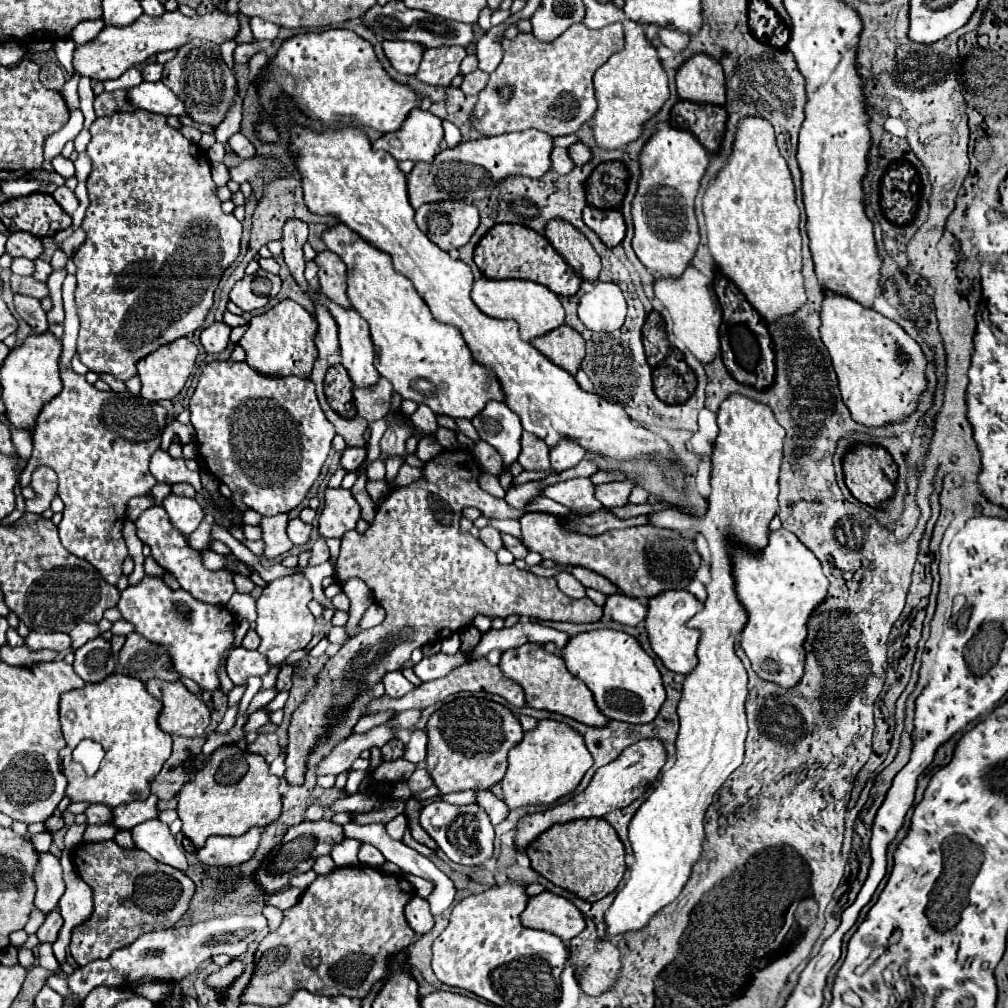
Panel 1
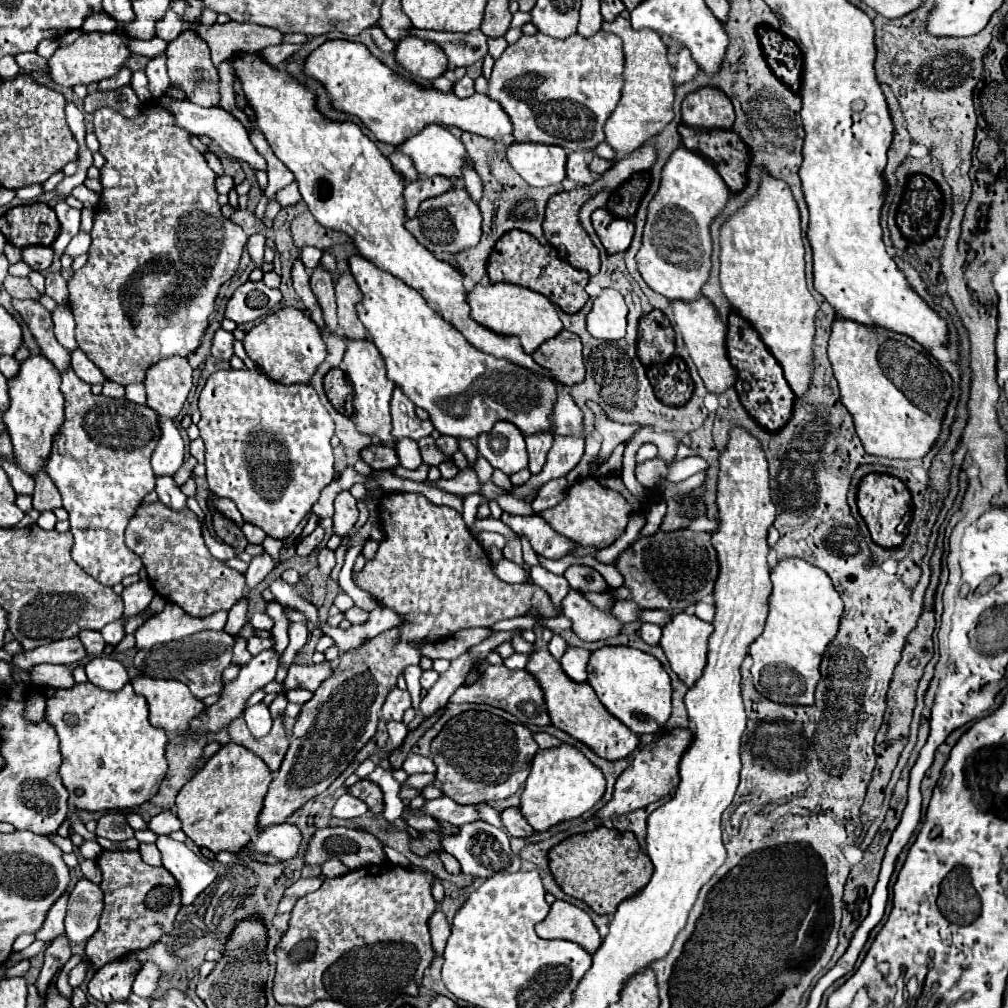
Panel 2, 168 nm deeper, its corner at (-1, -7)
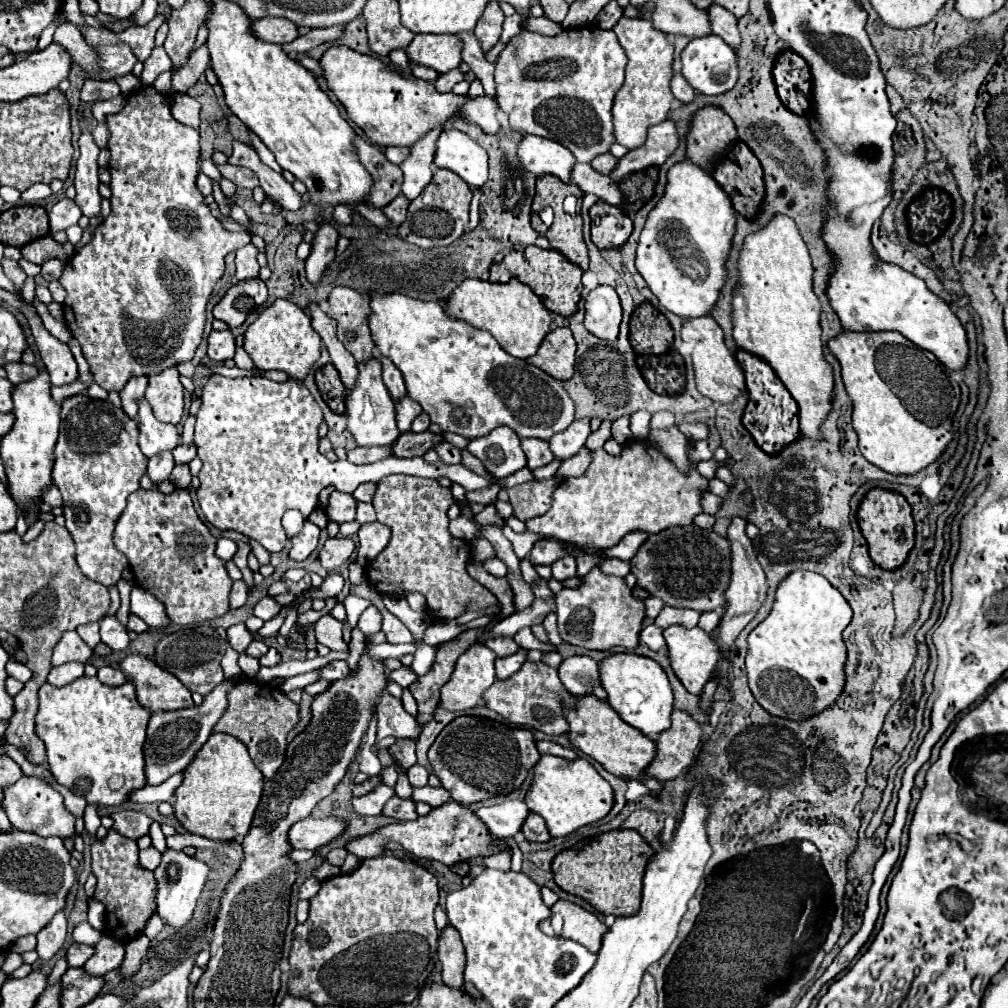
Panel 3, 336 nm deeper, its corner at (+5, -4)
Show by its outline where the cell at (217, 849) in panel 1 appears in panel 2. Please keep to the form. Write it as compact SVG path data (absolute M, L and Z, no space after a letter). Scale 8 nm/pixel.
M292 823L272 825L264 831L260 831L258 839L254 839L248 849L250 851L262 851L268 855L274 855L278 859L292 859L298 855L298 847L302 843L302 833Z

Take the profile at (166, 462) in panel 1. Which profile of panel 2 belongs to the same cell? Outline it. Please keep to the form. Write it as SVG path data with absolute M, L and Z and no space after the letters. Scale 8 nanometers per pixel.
M160 419L160 439L152 453L156 475L174 475L184 461L184 439L172 419Z

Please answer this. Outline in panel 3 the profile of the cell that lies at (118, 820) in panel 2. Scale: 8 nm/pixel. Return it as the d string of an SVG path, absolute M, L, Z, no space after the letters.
M122 810L122 812L114 812L110 816L114 820L112 828L116 832L120 832L126 838L140 838L144 834L148 834L148 826L150 826L150 818L144 812L130 812L130 810Z

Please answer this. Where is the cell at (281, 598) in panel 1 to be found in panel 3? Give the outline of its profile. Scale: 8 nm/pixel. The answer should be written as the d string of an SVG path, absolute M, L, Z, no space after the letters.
M236 674L230 678L224 678L224 682L220 686L216 686L212 692L208 692L204 696L204 702L200 706L192 706L188 710L176 710L176 712L156 712L152 714L150 722L148 722L148 736L146 736L146 744L144 744L144 756L146 756L146 776L148 776L148 784L156 786L162 784L168 776L172 776L174 772L184 770L192 758L196 756L196 752L204 746L204 742L210 738L212 734L212 726L220 720L220 716L226 712L228 708L228 692L232 688L236 688L246 676L244 674Z

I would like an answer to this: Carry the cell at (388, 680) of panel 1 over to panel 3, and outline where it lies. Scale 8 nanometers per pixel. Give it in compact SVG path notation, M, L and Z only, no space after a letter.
M382 692L380 702L376 706L376 718L378 718L378 736L376 742L396 736L396 738L418 738L420 726L416 724L416 718L410 716L398 698L394 698L388 692Z

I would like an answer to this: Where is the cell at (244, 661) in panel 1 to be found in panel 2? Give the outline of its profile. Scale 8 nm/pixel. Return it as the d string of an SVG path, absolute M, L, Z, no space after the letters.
M236 637L236 645L234 645L234 657L232 657L232 661L234 663L238 663L238 665L246 665L248 661L250 661L250 651L246 649L246 639L244 637Z

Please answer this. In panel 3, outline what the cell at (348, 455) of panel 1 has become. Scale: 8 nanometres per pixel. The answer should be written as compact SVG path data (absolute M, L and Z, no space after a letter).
M406 432L406 434L400 434L400 440L392 442L392 454L396 458L416 458L428 452L438 442L442 442L440 434L436 436L432 432L422 432L422 434Z

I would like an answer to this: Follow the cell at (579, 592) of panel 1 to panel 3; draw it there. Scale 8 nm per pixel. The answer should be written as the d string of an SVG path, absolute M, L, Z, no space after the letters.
M594 568L584 576L582 586L574 590L564 588L554 598L558 630L564 642L576 644L586 650L610 650L614 646L634 650L638 646L638 634L644 620L642 602L632 598L630 588L624 584L624 578L606 576L598 568Z

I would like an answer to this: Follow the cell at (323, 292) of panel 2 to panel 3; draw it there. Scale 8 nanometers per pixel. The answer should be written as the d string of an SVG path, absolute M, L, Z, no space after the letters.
M320 222L320 230L316 232L316 238L312 242L312 252L306 258L306 278L312 286L318 286L328 264L334 260L338 232L332 228L330 222Z

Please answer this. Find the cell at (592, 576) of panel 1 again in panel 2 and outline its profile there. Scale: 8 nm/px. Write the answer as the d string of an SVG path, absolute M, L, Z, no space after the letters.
M584 565L568 567L564 577L570 583L570 587L576 589L576 591L596 591L596 593L602 593L608 587L604 577L598 571L594 571L592 567L584 567Z

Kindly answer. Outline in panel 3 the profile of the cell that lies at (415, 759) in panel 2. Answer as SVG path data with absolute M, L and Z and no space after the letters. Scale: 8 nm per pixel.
M414 764L408 768L408 778L410 778L410 784L412 786L426 786L428 782L428 772L424 766L420 764Z

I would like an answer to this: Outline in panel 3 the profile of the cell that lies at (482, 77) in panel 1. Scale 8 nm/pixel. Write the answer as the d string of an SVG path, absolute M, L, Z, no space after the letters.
M456 68L456 70L452 70L452 72L440 74L438 80L434 82L434 86L436 86L436 90L440 90L440 92L452 92L452 88L454 88L458 82L462 82L462 80L464 80L464 74Z

